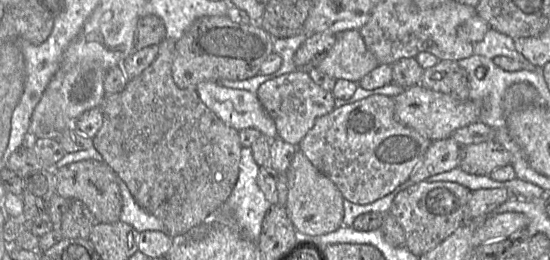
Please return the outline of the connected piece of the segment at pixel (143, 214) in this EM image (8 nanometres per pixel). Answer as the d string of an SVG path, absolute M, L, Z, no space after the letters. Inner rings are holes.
M119 177L118 184L123 203L120 220L131 225L139 233L144 231L162 231L167 233L166 227L157 217L138 205L125 182Z

